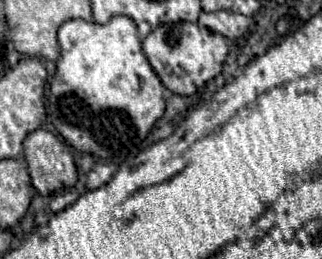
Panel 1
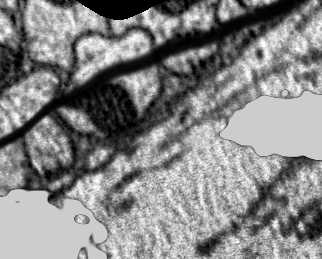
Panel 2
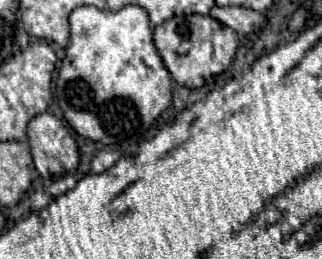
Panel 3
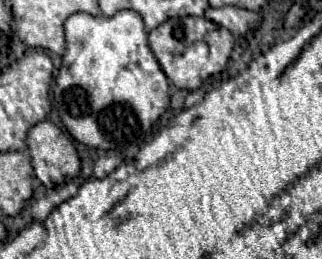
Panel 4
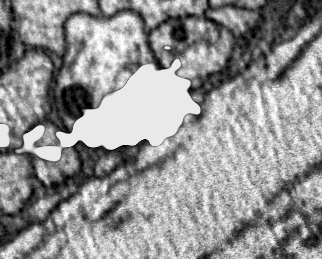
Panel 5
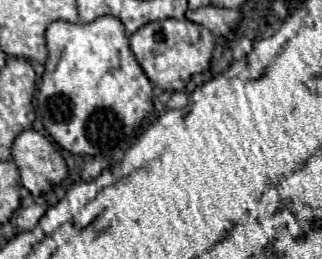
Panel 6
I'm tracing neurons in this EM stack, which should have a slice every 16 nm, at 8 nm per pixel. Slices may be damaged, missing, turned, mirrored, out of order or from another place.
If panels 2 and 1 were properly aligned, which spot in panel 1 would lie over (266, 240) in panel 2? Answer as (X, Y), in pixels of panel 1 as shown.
(267, 250)

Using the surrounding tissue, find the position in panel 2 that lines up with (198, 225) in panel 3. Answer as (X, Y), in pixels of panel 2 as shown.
(198, 220)

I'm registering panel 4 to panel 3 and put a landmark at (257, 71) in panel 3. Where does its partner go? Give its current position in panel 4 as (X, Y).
(254, 70)

